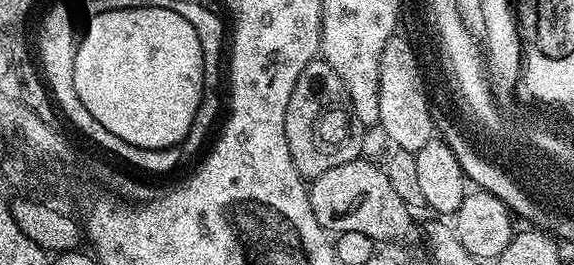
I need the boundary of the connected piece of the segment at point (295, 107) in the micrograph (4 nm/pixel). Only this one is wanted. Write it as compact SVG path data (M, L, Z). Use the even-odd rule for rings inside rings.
M322 57L312 59L309 65L305 65L301 77L297 77L297 85L293 85L293 93L289 97L289 109L285 109L285 137L289 141L289 153L293 157L297 173L303 176L304 180L312 181L327 173L329 169L360 158L363 153L364 130L363 124L357 121L353 113L341 77L337 77L337 73Z

